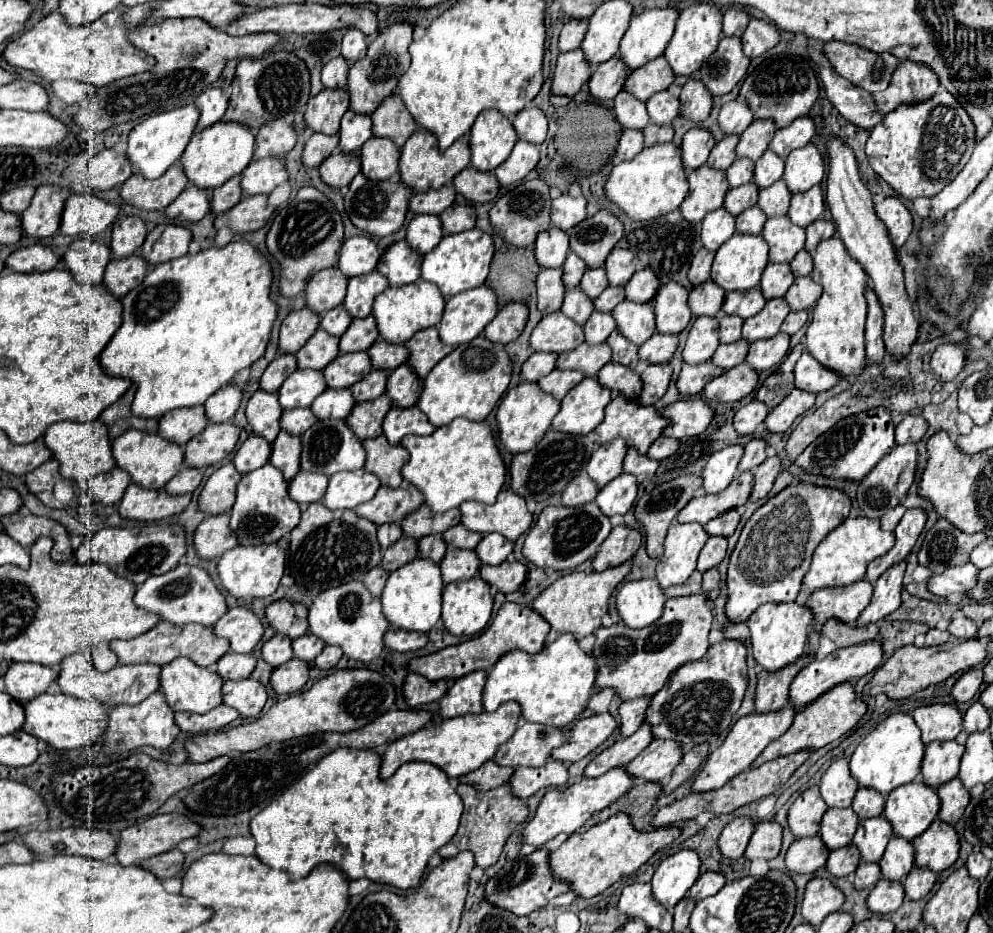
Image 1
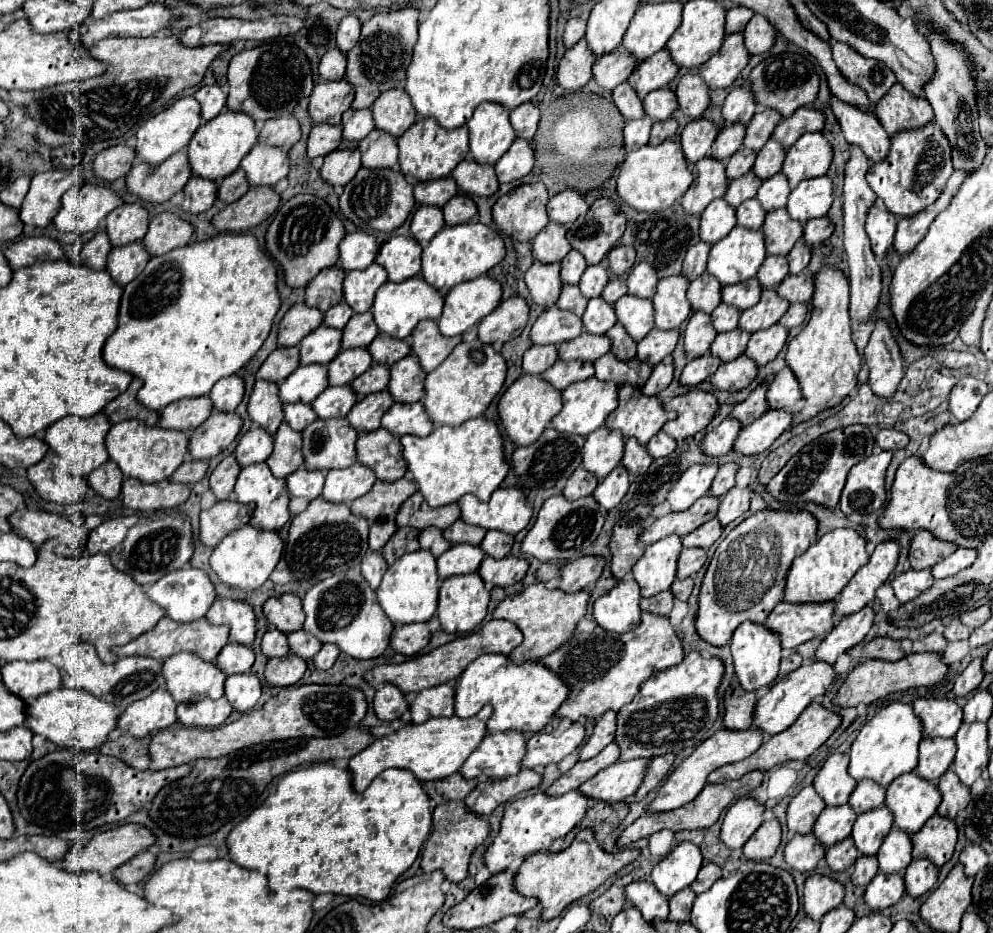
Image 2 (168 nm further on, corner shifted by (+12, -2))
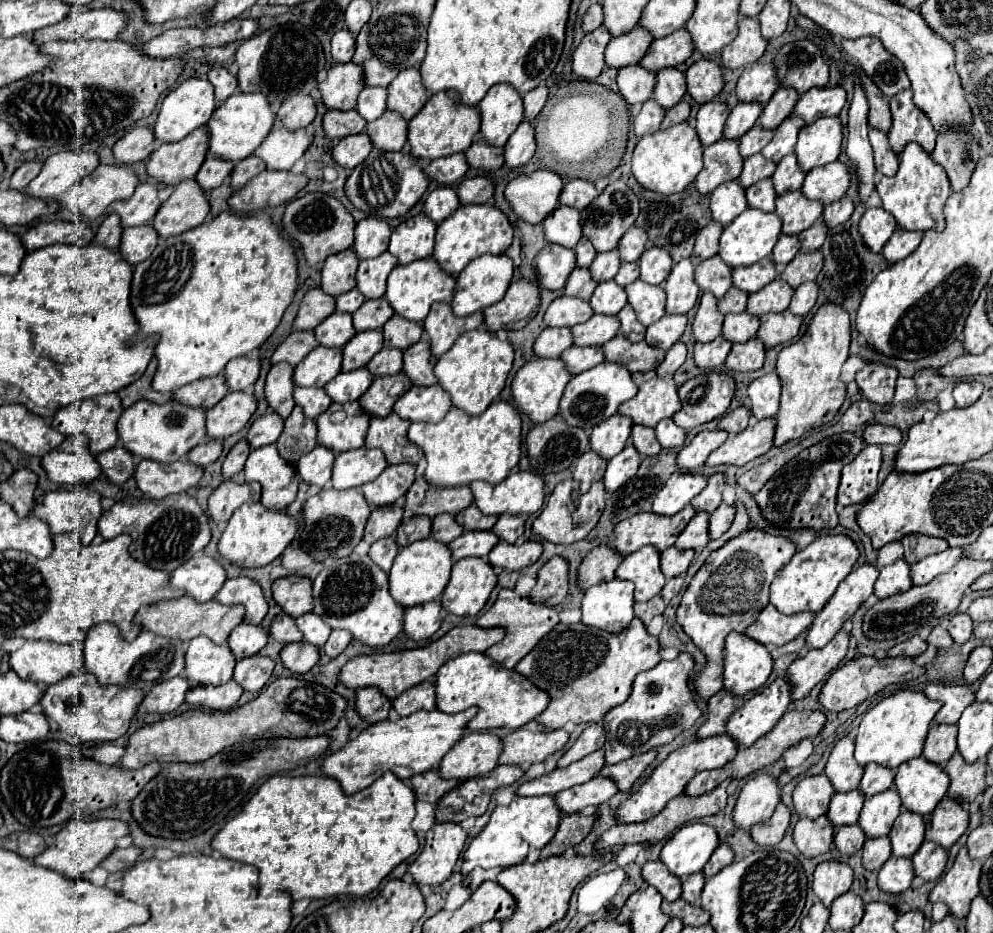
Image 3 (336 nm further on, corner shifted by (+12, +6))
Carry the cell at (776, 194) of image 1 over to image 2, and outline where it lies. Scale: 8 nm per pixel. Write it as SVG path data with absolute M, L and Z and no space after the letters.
M777 173L777 175L773 175L761 183L755 199L761 203L761 207L765 211L775 211L775 209L785 207L787 195L789 195L787 179L783 173Z

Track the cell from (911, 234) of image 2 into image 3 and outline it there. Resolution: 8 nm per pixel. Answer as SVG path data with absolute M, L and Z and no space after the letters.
M895 231L881 253L887 259L887 263L897 263L919 247L921 237L923 235L919 235L919 231Z

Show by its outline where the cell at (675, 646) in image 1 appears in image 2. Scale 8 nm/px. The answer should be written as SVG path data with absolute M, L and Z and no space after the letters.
M643 611L641 625L635 631L619 635L597 627L591 637L587 637L587 633L575 633L563 647L541 659L541 663L547 663L547 667L563 675L571 685L571 695L559 707L557 715L577 721L581 715L587 719L599 719L609 709L619 711L633 701L641 691L641 685L653 673L677 665L683 659L683 643L677 629L669 623L669 617Z

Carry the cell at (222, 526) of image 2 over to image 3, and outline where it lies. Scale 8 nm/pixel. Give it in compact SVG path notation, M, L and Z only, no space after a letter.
M225 479L209 497L209 515L211 519L223 527L229 517L247 501L261 499L261 485L247 483L241 479Z

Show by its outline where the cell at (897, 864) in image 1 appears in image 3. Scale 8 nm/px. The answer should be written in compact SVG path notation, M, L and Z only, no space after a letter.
M901 811L889 839L895 857L913 857L925 839L925 819L913 811Z

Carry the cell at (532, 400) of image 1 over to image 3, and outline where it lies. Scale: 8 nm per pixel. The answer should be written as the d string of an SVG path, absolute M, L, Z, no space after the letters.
M537 357L537 359L525 363L517 371L517 375L513 379L513 385L511 385L517 409L521 413L529 415L533 423L543 423L543 421L551 419L559 411L559 401L561 401L563 389L569 383L571 377L573 377L573 373L567 371L567 367L561 359L541 359L541 357Z

